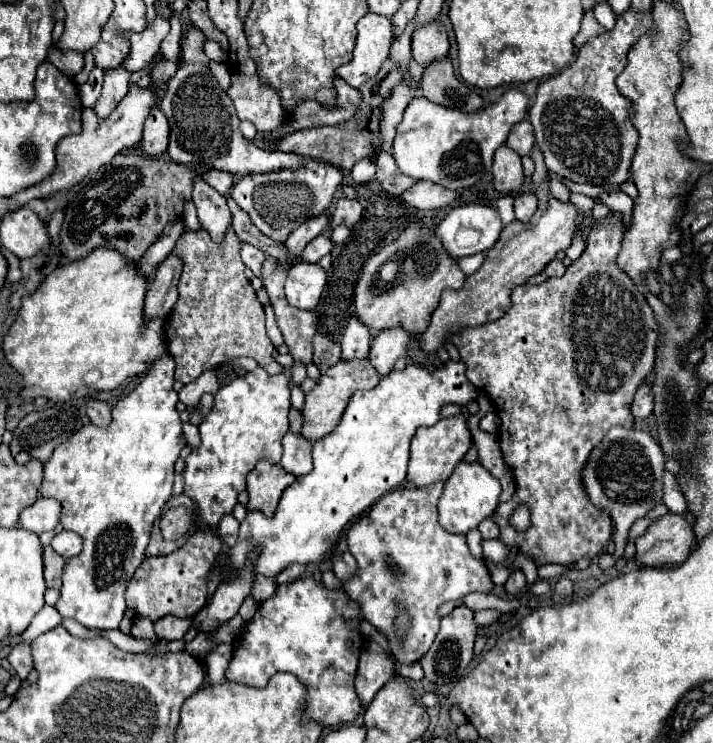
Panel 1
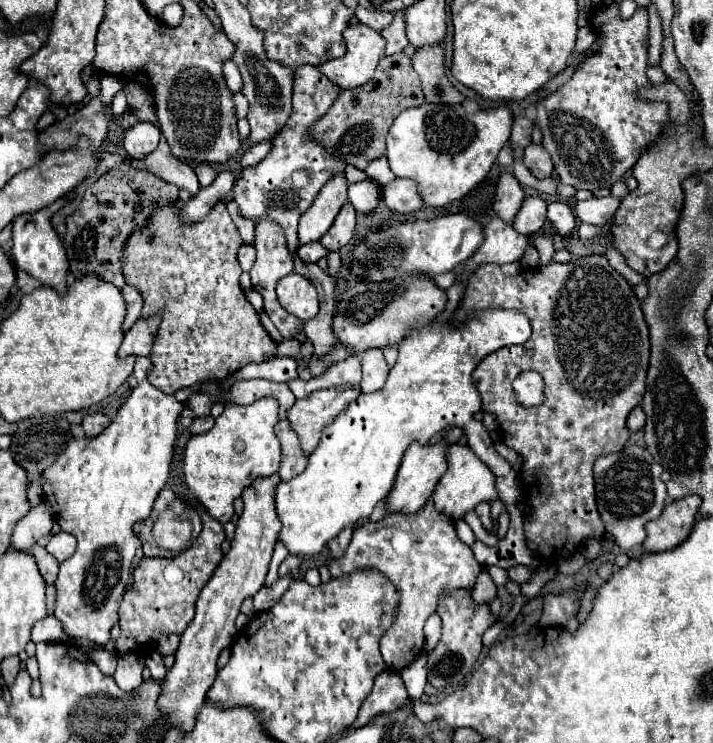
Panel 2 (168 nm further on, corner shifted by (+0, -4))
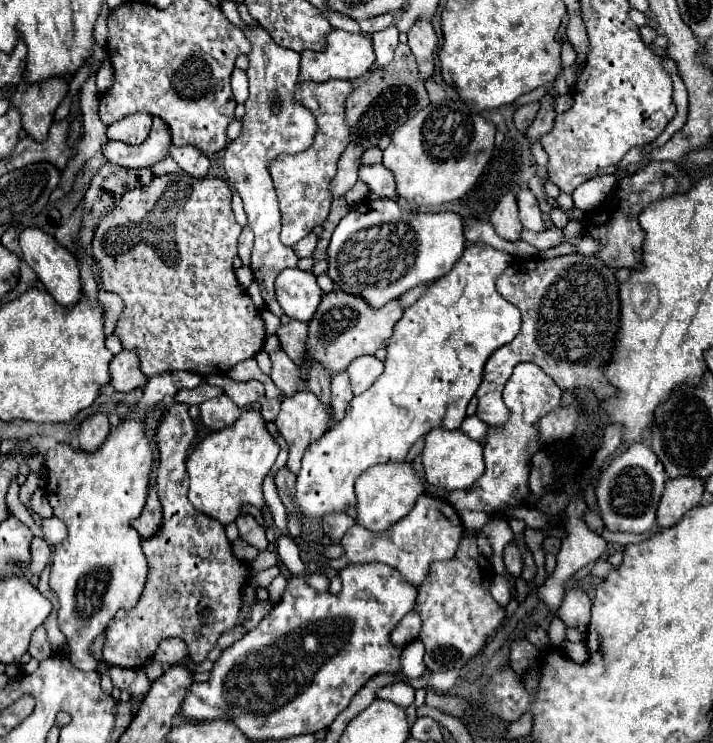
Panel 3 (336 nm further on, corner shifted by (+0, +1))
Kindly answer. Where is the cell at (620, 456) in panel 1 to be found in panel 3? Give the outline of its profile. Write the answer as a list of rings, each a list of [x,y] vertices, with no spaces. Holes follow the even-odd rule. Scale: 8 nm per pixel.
[[[634,443],[618,453],[596,483],[596,499],[604,525],[610,531],[646,533],[656,525],[656,509],[666,483],[664,465],[646,443]]]

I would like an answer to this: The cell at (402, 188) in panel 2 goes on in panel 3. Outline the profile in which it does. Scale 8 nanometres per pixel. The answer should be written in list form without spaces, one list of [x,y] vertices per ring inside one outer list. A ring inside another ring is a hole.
[[[362,165],[358,171],[360,181],[364,181],[372,195],[396,199],[398,193],[394,189],[394,175],[384,165]]]

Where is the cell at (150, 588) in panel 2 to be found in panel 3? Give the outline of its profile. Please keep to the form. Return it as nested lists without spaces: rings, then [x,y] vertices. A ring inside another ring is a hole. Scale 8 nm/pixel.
[[[170,403],[156,427],[160,463],[156,489],[162,503],[162,525],[154,537],[142,539],[148,559],[148,579],[138,605],[132,611],[118,611],[106,627],[102,659],[108,665],[140,669],[150,661],[164,639],[178,637],[186,643],[192,663],[202,663],[218,637],[238,623],[242,607],[242,587],[250,569],[236,559],[222,523],[198,513],[188,501],[186,457],[196,439],[196,423],[188,415],[188,405]]]

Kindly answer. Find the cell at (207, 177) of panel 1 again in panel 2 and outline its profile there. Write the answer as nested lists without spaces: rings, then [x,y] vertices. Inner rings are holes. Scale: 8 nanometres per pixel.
[[[200,164],[194,172],[196,172],[196,176],[198,176],[198,180],[200,180],[200,186],[202,186],[202,188],[210,186],[210,184],[214,182],[214,178],[216,178],[216,172],[214,172],[210,166],[206,166],[206,164]]]

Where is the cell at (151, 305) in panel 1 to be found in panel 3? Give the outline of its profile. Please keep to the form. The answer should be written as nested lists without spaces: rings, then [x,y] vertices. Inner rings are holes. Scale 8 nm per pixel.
[[[124,349],[110,361],[110,385],[120,393],[130,393],[146,385],[146,375],[140,371],[134,351]]]

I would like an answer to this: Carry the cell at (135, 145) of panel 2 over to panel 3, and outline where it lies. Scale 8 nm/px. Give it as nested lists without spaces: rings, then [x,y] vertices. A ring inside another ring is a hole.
[[[132,113],[126,119],[120,119],[108,127],[108,139],[124,141],[128,145],[140,145],[152,127],[150,113]]]

